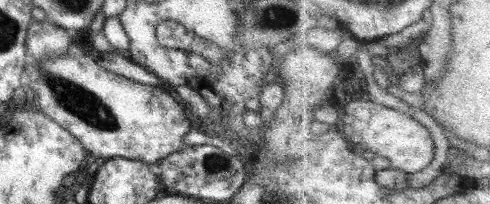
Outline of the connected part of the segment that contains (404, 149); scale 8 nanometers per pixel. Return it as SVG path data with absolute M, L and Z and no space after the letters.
M360 99L348 102L342 107L342 113L346 117L350 116L352 122L344 124L341 131L357 148L365 149L367 155L384 156L390 160L392 166L410 174L422 172L434 162L438 148L430 128L426 128L420 120L404 110Z

